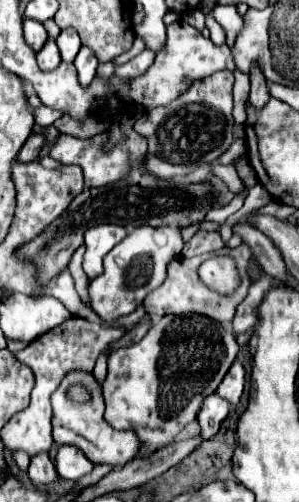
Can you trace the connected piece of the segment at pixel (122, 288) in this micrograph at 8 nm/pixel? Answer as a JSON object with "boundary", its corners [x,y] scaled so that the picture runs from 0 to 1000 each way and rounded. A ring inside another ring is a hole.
{"boundary":[[[452,452],[398,488],[385,488],[351,512],[351,540],[298,568],[304,608],[318,624],[358,639],[378,639],[405,627],[452,620],[478,596],[518,576],[538,572],[559,556],[559,524],[585,508],[605,508],[619,480],[605,472],[612,452]]]}

